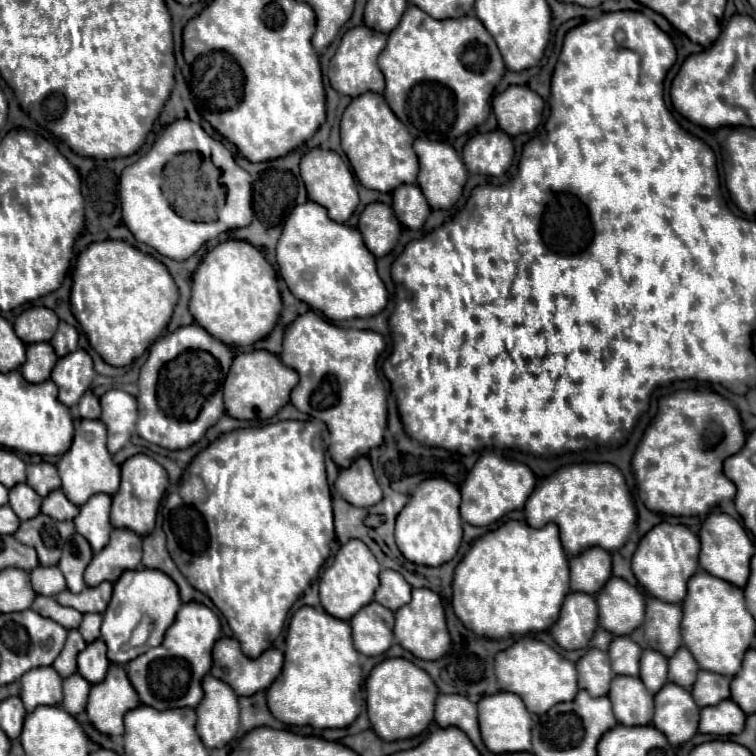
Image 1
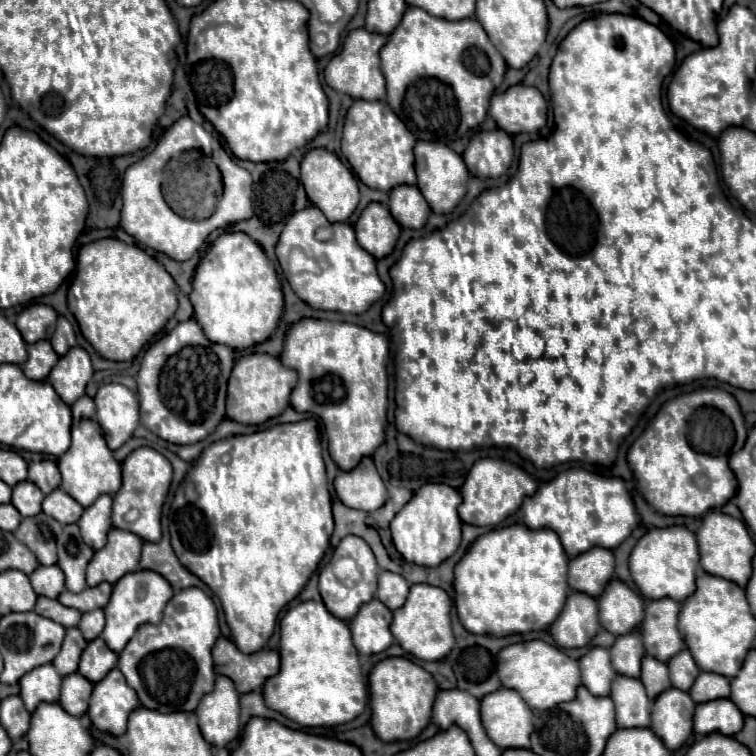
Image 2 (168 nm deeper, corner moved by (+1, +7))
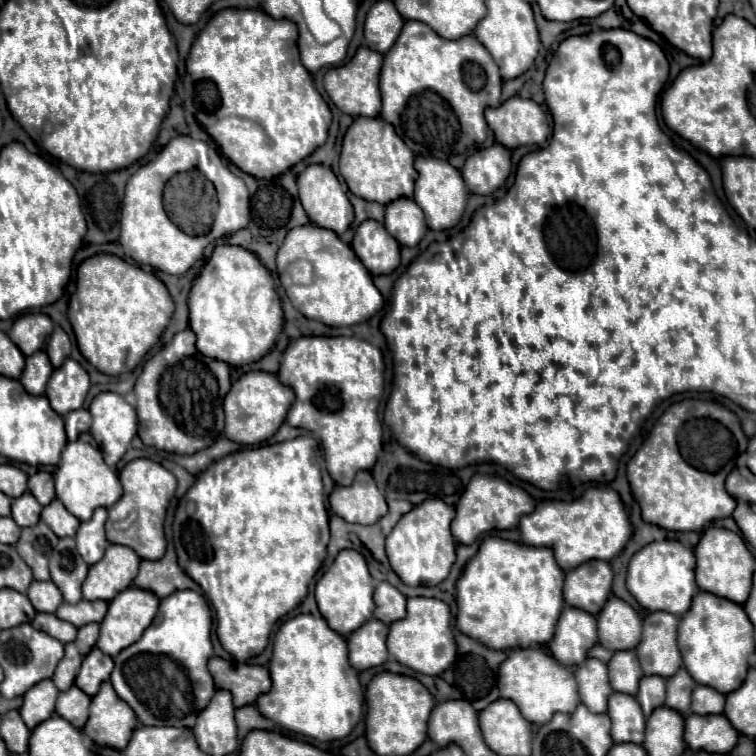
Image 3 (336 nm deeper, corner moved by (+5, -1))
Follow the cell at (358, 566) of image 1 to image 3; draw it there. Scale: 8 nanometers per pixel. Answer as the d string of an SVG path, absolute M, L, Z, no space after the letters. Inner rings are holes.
M341 550L333 566L317 582L315 598L319 604L319 612L327 620L327 624L337 634L349 636L349 632L355 632L361 624L365 624L365 620L373 618L373 610L375 610L373 590L375 590L375 582L367 570L365 558L355 550Z

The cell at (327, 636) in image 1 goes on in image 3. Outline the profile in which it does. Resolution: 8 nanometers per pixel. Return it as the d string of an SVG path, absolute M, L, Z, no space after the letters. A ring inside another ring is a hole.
M299 614L299 616L293 616L287 622L283 622L275 634L273 656L267 664L267 670L271 674L273 686L267 694L261 694L255 704L257 704L257 710L265 718L273 720L281 728L295 732L295 734L309 736L319 742L331 742L331 740L345 738L361 720L363 692L361 692L357 672L351 668L351 664L347 660L345 638L339 636L337 632L333 632L321 616Z

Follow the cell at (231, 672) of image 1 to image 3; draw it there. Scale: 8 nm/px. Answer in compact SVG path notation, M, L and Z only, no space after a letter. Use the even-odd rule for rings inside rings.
M213 656L209 660L209 672L217 688L229 690L233 694L235 708L253 704L259 694L265 694L271 688L271 678L265 666L251 666L235 660L229 662Z

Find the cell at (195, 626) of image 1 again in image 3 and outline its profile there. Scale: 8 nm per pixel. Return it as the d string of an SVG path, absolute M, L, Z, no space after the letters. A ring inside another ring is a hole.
M181 590L173 592L173 596L167 596L159 602L159 612L153 618L153 624L143 632L143 636L121 650L115 656L115 668L111 672L111 684L125 700L133 712L137 714L139 722L143 726L175 726L175 728L193 728L197 714L209 704L215 686L213 678L209 676L207 662L213 656L211 646L211 610L201 594L195 590Z

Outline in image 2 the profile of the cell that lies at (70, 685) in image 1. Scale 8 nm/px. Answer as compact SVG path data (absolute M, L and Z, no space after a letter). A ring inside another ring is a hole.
M73 672L73 676L63 678L63 688L61 688L61 700L59 704L73 716L81 716L87 712L89 696L91 696L93 684L85 680L79 672Z

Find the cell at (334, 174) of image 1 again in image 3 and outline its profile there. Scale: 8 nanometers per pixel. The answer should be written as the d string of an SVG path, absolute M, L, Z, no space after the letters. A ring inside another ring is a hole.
M311 164L307 166L299 178L297 178L297 186L299 186L299 200L309 216L309 220L321 228L329 228L333 232L337 232L339 236L351 226L355 214L353 214L353 204L347 198L347 192L343 190L343 186L339 184L337 176L333 174L331 168L323 166L323 164Z

